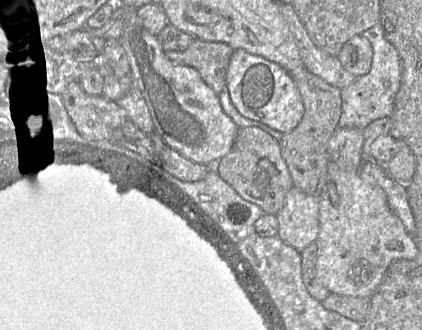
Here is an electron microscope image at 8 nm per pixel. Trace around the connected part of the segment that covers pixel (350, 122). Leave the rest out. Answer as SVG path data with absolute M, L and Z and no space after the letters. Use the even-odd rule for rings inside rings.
M378 23L362 34L372 47L372 62L368 73L356 77L355 81L341 91L341 115L338 127L364 130L372 121L390 117L394 101L401 84L402 64L396 48L385 39L381 23Z

